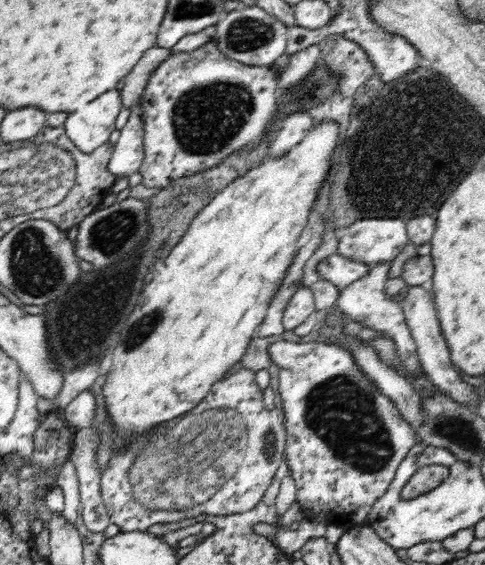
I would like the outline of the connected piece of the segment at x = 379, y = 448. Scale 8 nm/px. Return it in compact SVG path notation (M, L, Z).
M315 340L310 343L294 343L293 341L276 341L269 343L266 347L267 358L271 364L277 366L277 392L279 392L282 400L282 411L284 412L285 428L287 431L286 449L284 464L293 479L293 484L297 489L297 504L302 508L305 518L313 518L321 515L328 522L344 524L344 528L351 528L355 525L363 525L364 520L368 518L371 512L373 502L383 496L391 484L395 471L399 463L404 459L405 453L414 447L416 436L412 431L411 425L405 420L397 406L393 404L386 396L383 396L367 379L360 370L354 365L352 356L348 350L340 346L333 346L323 340Z

